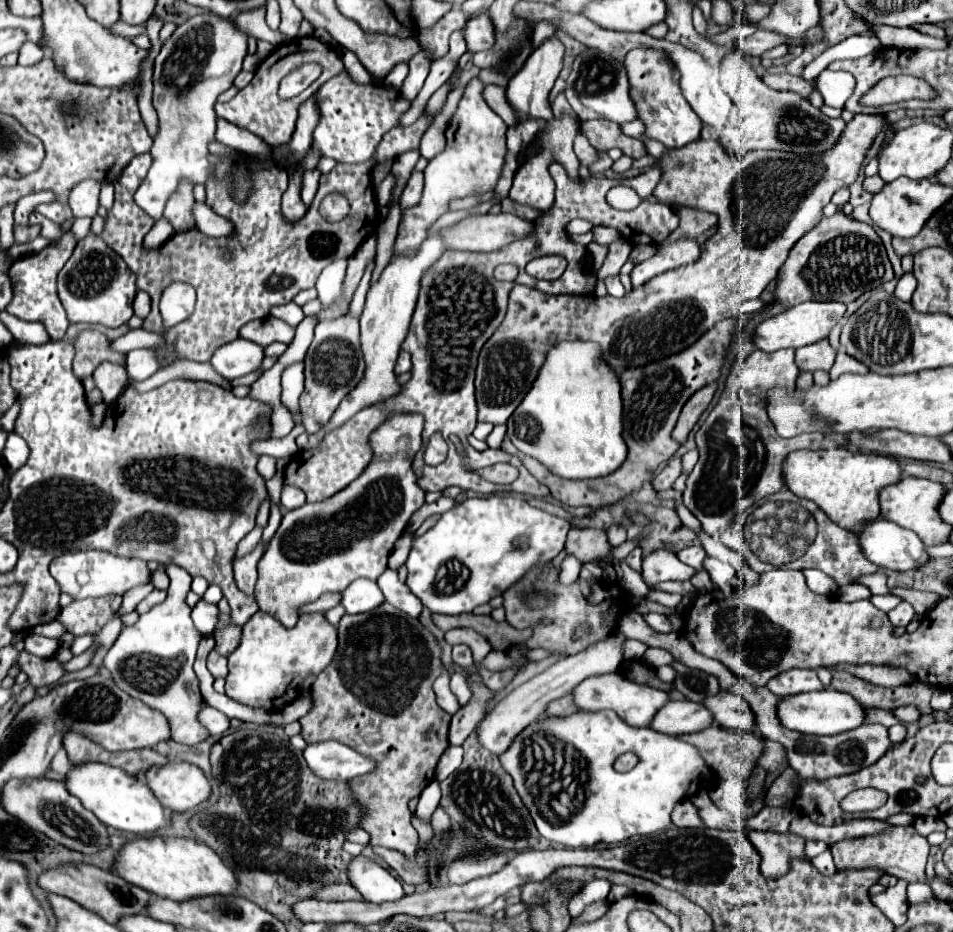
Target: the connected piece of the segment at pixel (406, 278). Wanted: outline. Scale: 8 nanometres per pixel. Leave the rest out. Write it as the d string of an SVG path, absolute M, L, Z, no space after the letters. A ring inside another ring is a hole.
M430 236L422 242L416 256L392 258L390 264L384 268L380 280L370 286L364 310L360 314L360 346L362 346L364 362L366 362L364 378L340 402L334 418L330 420L330 424L322 432L330 432L330 430L338 428L344 420L352 418L362 408L368 408L370 404L378 404L382 400L390 400L390 396L398 394L400 384L398 384L396 374L394 374L394 364L396 364L396 358L400 352L400 344L404 342L408 326L410 326L410 318L412 318L418 290L420 290L420 278L440 258L440 254L444 250L446 250L444 240L440 236Z

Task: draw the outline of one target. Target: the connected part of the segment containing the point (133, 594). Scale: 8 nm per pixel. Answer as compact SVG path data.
M149 582L146 585L137 586L127 591L123 595L122 606L115 617L120 617L120 613L126 614L134 611L136 606L153 590L154 586L151 582Z

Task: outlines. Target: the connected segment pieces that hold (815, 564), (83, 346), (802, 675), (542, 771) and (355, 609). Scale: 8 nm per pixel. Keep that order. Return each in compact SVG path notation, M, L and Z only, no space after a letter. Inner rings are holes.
M780 490L776 492L774 496L778 496L778 500L788 500L788 502L798 502L802 504L808 512L812 512L812 516L816 516L816 524L818 524L818 536L816 536L816 542L812 546L808 547L806 553L791 563L786 565L787 568L793 570L804 570L815 568L826 572L828 576L832 576L838 586L844 586L844 584L852 584L858 576L864 576L864 574L870 574L870 572L876 572L878 566L876 564L870 564L870 560L866 560L858 548L858 538L854 534L850 534L848 530L840 528L838 524L834 524L816 504L812 504L810 500L802 500L798 496L794 496L790 490Z
M86 328L86 330L78 332L78 336L74 338L76 356L72 362L75 376L80 380L91 376L96 366L100 362L106 362L106 360L124 366L126 354L112 350L110 344L112 342L102 332L98 332L96 328Z
M786 670L782 674L778 674L776 678L772 678L768 682L768 688L778 696L790 696L790 694L798 694L798 692L810 692L810 690L822 690L822 682L816 676L816 670Z
M606 710L606 712L574 712L574 716L564 716L564 718L558 718L558 720L546 720L540 718L536 720L534 724L530 724L528 728L524 728L514 744L510 744L510 748L500 754L500 764L502 768L514 778L514 788L518 790L524 806L530 810L530 816L538 828L538 832L546 838L546 840L552 840L552 842L558 842L562 846L568 846L568 848L592 848L596 844L618 844L622 840L628 840L630 836L648 836L648 834L654 834L654 832L660 832L660 830L666 830L670 828L670 812L672 808L676 806L676 802L684 800L684 798L690 798L698 792L698 782L704 778L704 760L698 752L698 748L694 748L692 744L686 744L682 740L678 740L676 736L668 736L668 734L660 734L660 732L654 732L652 728L634 728L634 726L628 726L624 720L618 720L618 714ZM622 752L634 752L642 758L642 776L636 776L634 772L626 772L626 774L620 774L614 770L614 762L616 758L622 754Z
M366 578L354 580L342 594L344 594L342 604L346 606L348 614L370 612L384 602L384 596L382 596L382 590L378 588L378 584L374 580L366 580Z

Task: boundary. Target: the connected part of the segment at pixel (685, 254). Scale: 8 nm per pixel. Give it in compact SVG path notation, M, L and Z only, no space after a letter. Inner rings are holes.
M682 236L670 244L658 244L656 254L652 258L634 266L634 270L630 274L632 286L638 288L662 272L668 272L668 270L674 270L678 266L698 260L698 256L700 256L700 248L698 248L696 240L692 240L688 236Z

